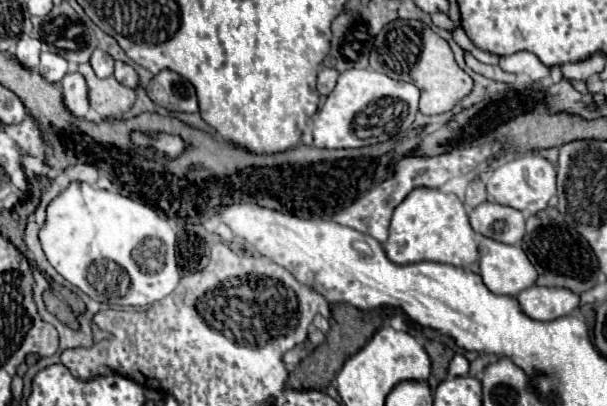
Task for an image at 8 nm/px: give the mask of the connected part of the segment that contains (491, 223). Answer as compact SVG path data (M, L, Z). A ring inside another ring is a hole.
M483 202L469 214L475 232L499 240L503 244L519 244L525 236L525 216L523 212L501 206L495 202Z

